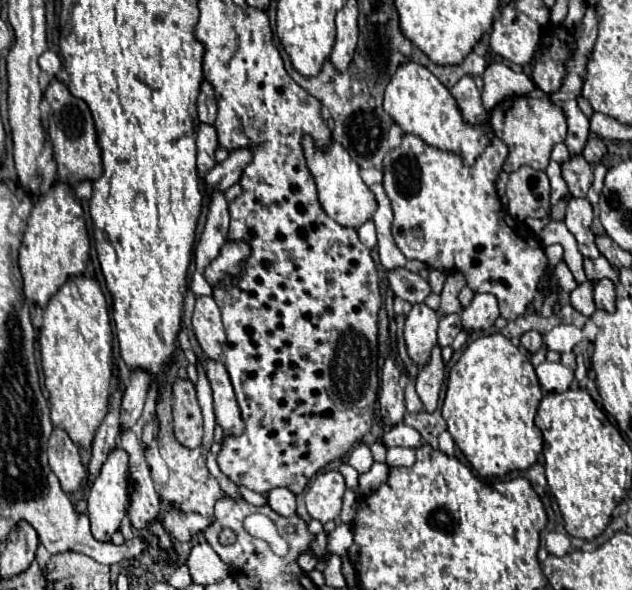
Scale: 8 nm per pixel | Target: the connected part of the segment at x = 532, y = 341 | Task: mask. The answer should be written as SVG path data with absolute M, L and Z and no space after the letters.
M528 331L522 335L522 347L528 351L528 353L536 353L542 349L542 335L536 333L536 331Z

